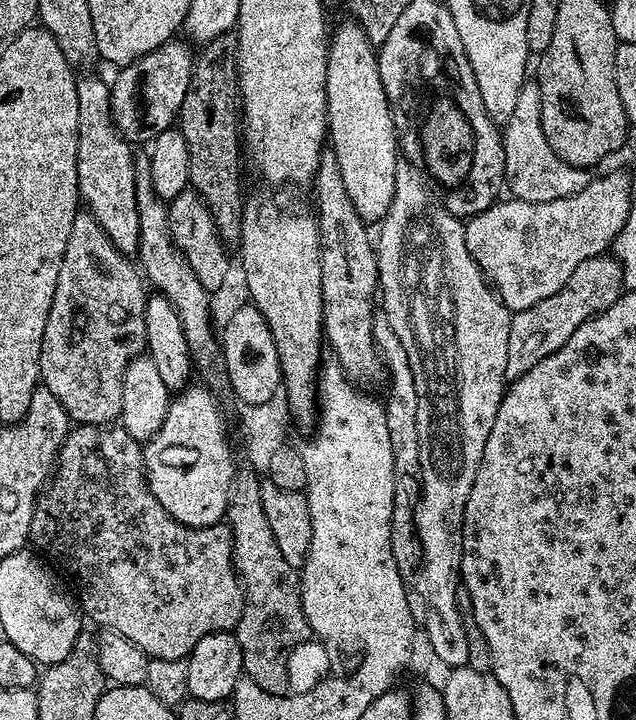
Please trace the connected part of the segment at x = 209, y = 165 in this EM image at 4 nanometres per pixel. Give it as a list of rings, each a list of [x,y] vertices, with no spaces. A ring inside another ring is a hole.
[[[235,31],[214,38],[199,49],[192,65],[190,86],[182,98],[178,127],[190,150],[190,187],[206,202],[220,231],[220,239],[236,242],[240,239],[240,223],[244,217],[246,191],[240,181],[242,160],[242,128],[238,123],[238,81],[236,55],[238,38]]]

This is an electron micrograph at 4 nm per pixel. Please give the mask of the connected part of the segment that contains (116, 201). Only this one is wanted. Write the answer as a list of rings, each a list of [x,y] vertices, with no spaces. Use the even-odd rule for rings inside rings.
[[[81,75],[76,81],[78,90],[78,186],[81,201],[87,211],[100,223],[110,242],[125,254],[132,254],[140,247],[140,219],[136,201],[136,166],[134,163],[133,145],[121,136],[116,129],[112,113],[112,89],[109,81],[99,80],[96,76]]]

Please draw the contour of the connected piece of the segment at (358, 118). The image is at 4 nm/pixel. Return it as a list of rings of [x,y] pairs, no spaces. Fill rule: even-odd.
[[[345,19],[345,24],[340,24],[330,36],[328,45],[328,69],[326,70],[326,98],[328,99],[328,130],[330,133],[330,146],[332,151],[338,158],[338,166],[342,169],[342,182],[346,185],[346,194],[350,194],[350,202],[354,202],[354,210],[358,210],[358,214],[366,222],[379,222],[384,219],[384,215],[390,210],[390,206],[394,202],[394,178],[396,177],[396,165],[398,157],[396,157],[396,123],[397,117],[394,115],[392,105],[388,103],[388,94],[382,86],[382,78],[378,70],[378,52],[372,43],[366,38],[364,28],[361,24],[357,24],[355,20]]]

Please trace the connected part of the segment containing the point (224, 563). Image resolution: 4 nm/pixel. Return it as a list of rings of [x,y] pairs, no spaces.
[[[76,424],[69,431],[57,455],[56,467],[46,487],[36,500],[36,509],[30,522],[30,540],[33,545],[37,544],[35,547],[49,561],[57,560],[76,579],[76,584],[80,587],[78,604],[87,619],[89,616],[94,623],[101,624],[99,626],[101,629],[122,634],[122,638],[130,638],[130,642],[134,642],[134,646],[138,646],[153,660],[158,658],[183,660],[194,650],[194,646],[198,646],[198,642],[202,642],[202,638],[206,638],[206,634],[232,632],[242,618],[244,589],[239,576],[236,575],[236,564],[232,561],[232,531],[224,522],[205,528],[191,528],[170,518],[170,514],[166,514],[166,510],[162,510],[162,502],[158,502],[158,498],[154,498],[148,485],[148,479],[144,473],[144,450],[141,441],[130,438],[130,434],[122,426]]]

